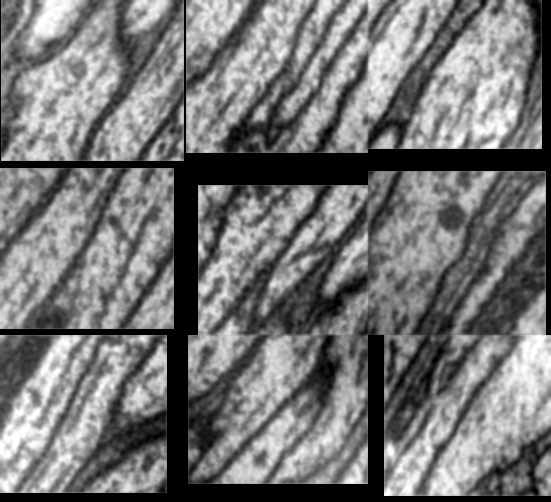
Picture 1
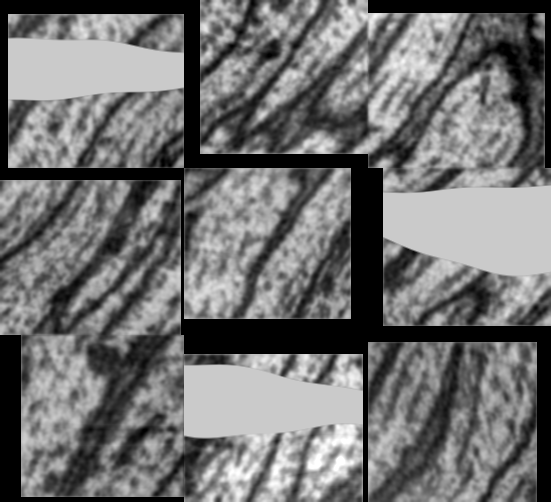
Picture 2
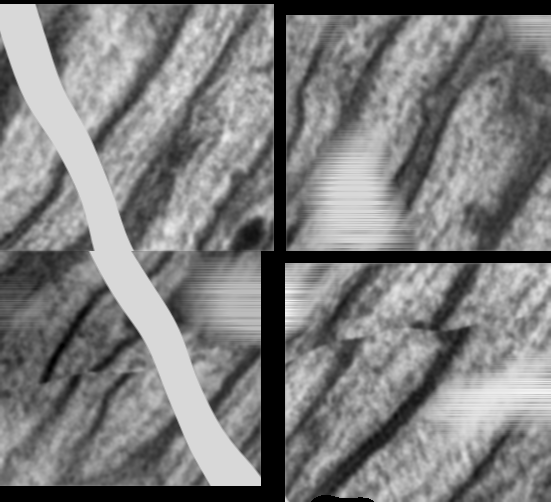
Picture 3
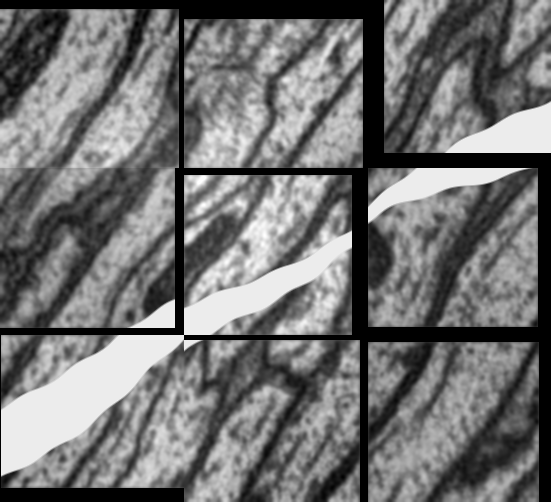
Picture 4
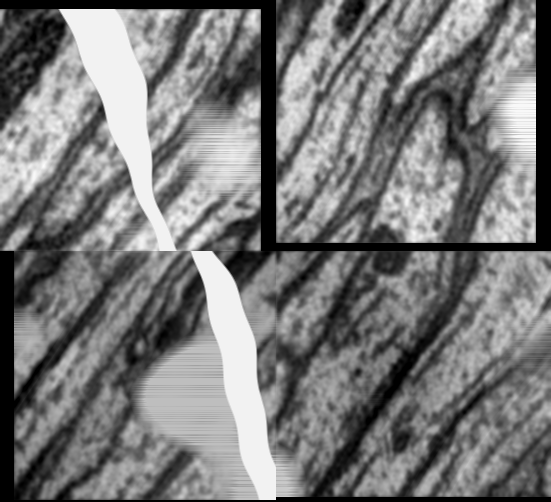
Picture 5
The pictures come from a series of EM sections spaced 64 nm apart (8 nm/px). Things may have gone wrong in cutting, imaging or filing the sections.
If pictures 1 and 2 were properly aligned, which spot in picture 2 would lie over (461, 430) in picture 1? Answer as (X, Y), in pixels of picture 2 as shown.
(98, 140)

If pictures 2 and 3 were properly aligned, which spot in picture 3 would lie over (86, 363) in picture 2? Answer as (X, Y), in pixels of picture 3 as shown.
(464, 222)

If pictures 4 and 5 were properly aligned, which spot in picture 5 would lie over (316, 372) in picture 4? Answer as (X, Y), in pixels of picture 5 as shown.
(326, 332)

